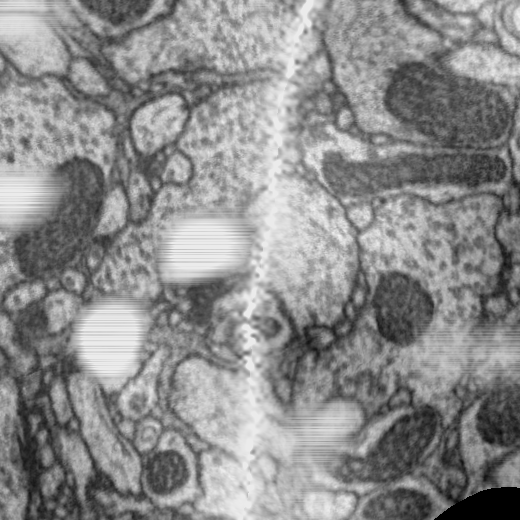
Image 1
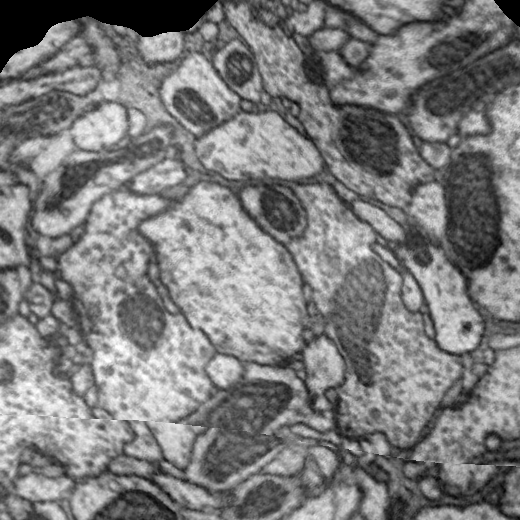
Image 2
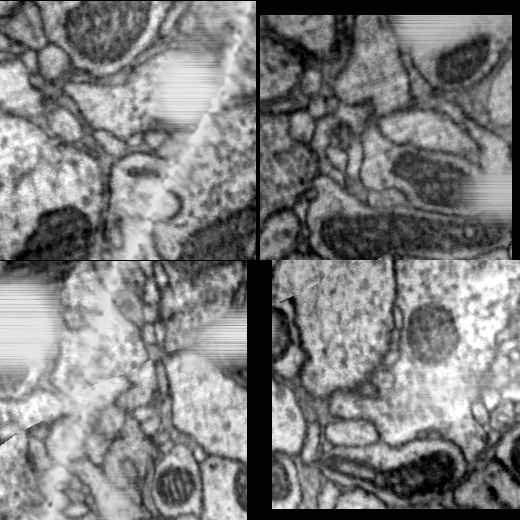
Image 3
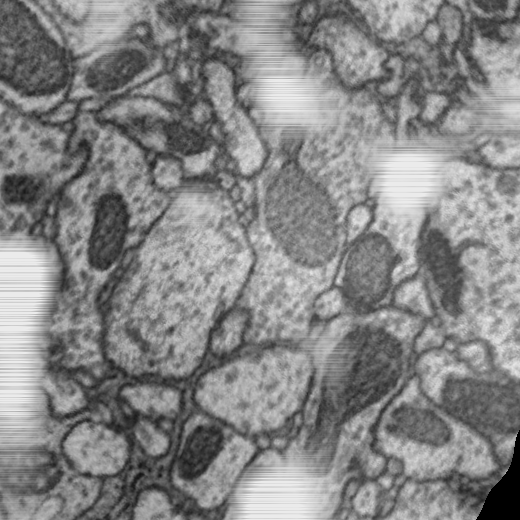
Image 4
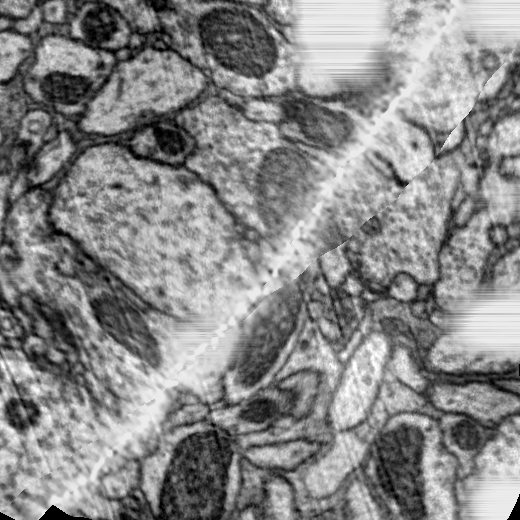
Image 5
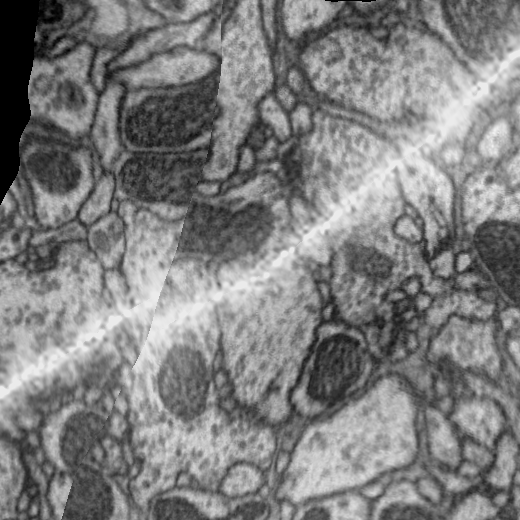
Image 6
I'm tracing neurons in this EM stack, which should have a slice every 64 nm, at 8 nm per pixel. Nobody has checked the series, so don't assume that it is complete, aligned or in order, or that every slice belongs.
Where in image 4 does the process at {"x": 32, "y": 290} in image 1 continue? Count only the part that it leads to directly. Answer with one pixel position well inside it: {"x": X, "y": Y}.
{"x": 475, "y": 353}

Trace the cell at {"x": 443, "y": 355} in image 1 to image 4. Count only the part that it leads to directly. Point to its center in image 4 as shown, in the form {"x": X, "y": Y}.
{"x": 109, "y": 207}

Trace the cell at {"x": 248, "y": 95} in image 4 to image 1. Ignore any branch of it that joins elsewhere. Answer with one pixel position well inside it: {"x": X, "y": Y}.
{"x": 355, "y": 173}

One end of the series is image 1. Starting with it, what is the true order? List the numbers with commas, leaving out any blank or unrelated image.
1, 6, 3, 2, 5, 4

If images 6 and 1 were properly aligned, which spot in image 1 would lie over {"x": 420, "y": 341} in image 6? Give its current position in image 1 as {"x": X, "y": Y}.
{"x": 160, "y": 309}

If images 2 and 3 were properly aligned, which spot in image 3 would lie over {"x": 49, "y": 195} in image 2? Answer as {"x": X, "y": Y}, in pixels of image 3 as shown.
{"x": 433, "y": 480}

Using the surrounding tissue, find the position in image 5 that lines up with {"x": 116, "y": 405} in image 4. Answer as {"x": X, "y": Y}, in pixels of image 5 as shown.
{"x": 20, "y": 168}

